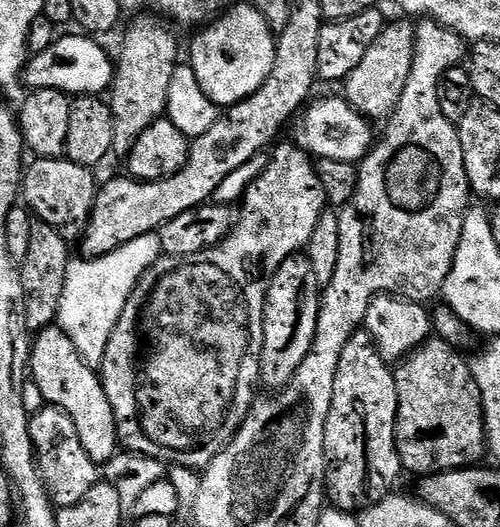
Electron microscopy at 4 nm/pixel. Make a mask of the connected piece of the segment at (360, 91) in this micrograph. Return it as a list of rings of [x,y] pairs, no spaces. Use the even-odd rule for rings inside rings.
[[[386,22],[379,37],[375,37],[371,49],[367,49],[363,61],[359,61],[359,65],[355,65],[355,69],[343,80],[343,98],[370,121],[388,120],[399,105],[399,97],[403,97],[407,77],[411,77],[417,28],[412,22],[409,23]]]

